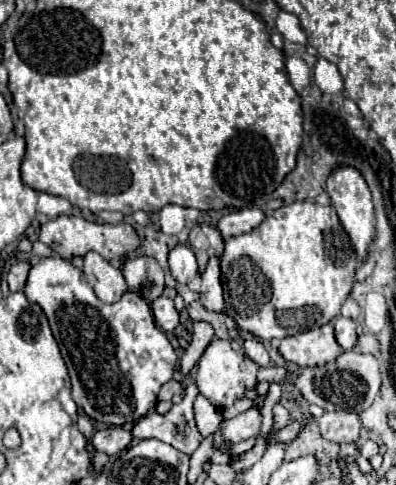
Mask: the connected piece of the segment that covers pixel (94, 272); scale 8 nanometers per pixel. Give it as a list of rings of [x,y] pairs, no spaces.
[[[89,252],[85,256],[83,272],[101,302],[113,304],[127,292],[127,284],[121,270],[97,252]]]

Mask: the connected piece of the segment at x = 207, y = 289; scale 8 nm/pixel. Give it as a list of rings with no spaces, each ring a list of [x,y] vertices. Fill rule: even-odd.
[[[219,258],[209,260],[203,272],[203,286],[201,286],[201,302],[209,312],[223,312],[223,288],[219,280]]]

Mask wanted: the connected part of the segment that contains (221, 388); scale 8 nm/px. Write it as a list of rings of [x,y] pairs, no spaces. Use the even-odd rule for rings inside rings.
[[[213,338],[209,342],[209,346],[205,348],[199,364],[197,364],[197,376],[195,376],[195,382],[197,382],[197,388],[199,392],[217,408],[229,408],[233,406],[235,400],[239,400],[243,396],[245,390],[253,388],[257,384],[257,370],[259,366],[249,360],[245,354],[237,354],[227,340],[219,340],[219,338]]]

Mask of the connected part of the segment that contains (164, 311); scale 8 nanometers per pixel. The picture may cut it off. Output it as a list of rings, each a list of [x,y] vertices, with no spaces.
[[[159,296],[153,304],[151,304],[151,310],[153,310],[153,316],[157,320],[157,324],[165,330],[165,332],[173,332],[179,324],[179,314],[173,306],[173,300],[165,298],[165,296]]]

